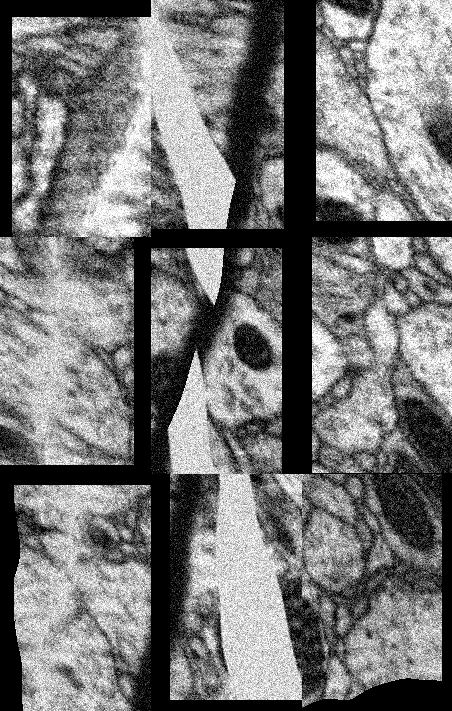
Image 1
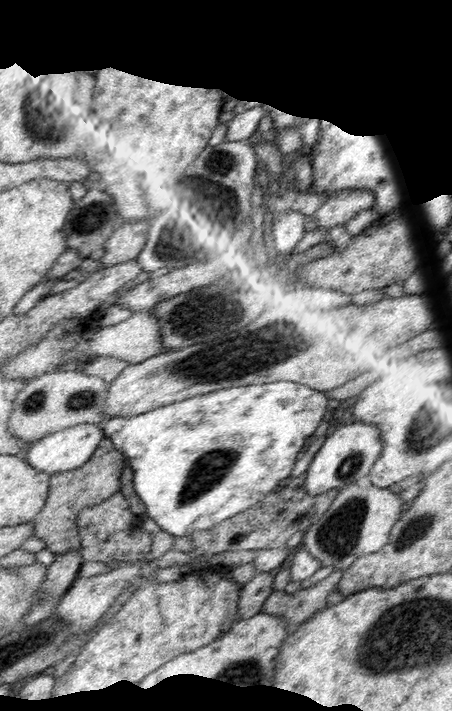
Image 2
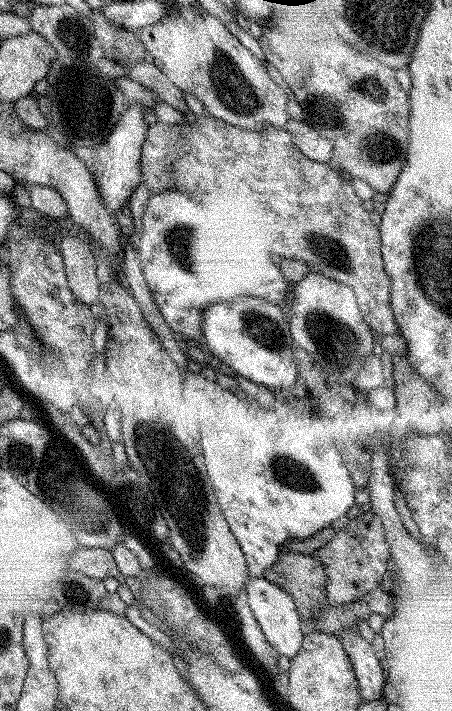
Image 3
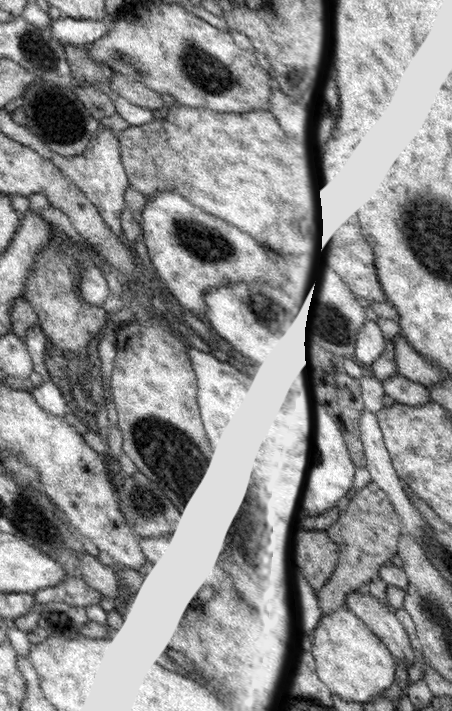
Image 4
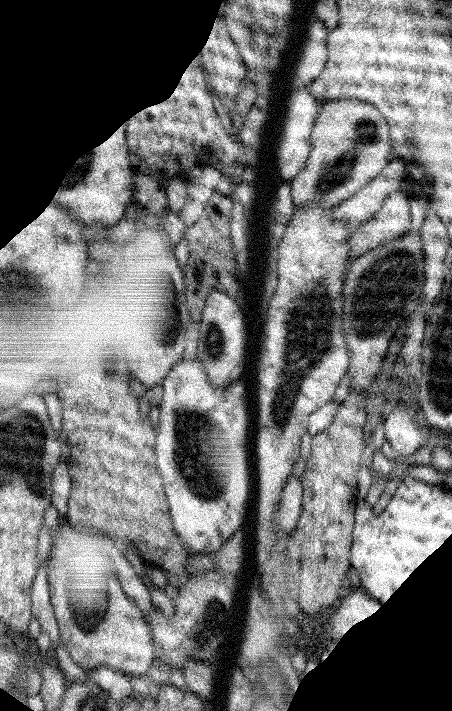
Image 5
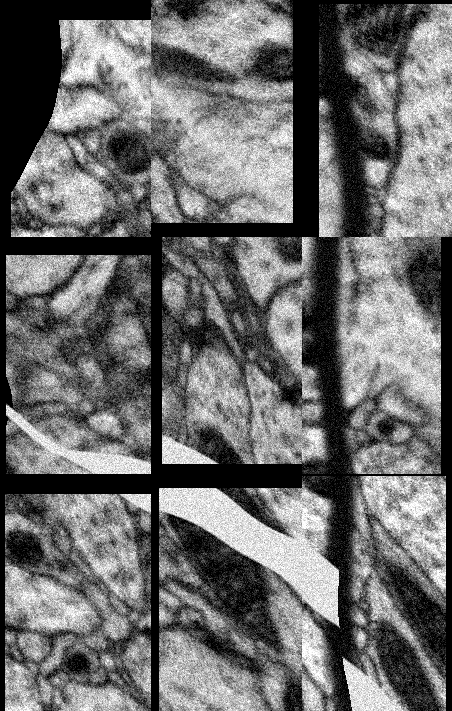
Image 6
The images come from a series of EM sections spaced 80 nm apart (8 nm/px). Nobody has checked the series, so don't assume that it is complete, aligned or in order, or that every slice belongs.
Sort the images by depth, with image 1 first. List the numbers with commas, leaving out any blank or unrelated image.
1, 6, 4, 3, 2, 5

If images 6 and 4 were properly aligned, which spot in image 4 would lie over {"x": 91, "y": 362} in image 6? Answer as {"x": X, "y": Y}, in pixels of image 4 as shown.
{"x": 35, "y": 327}

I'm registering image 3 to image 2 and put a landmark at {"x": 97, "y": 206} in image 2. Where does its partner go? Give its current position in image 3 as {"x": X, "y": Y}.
{"x": 66, "y": 589}

